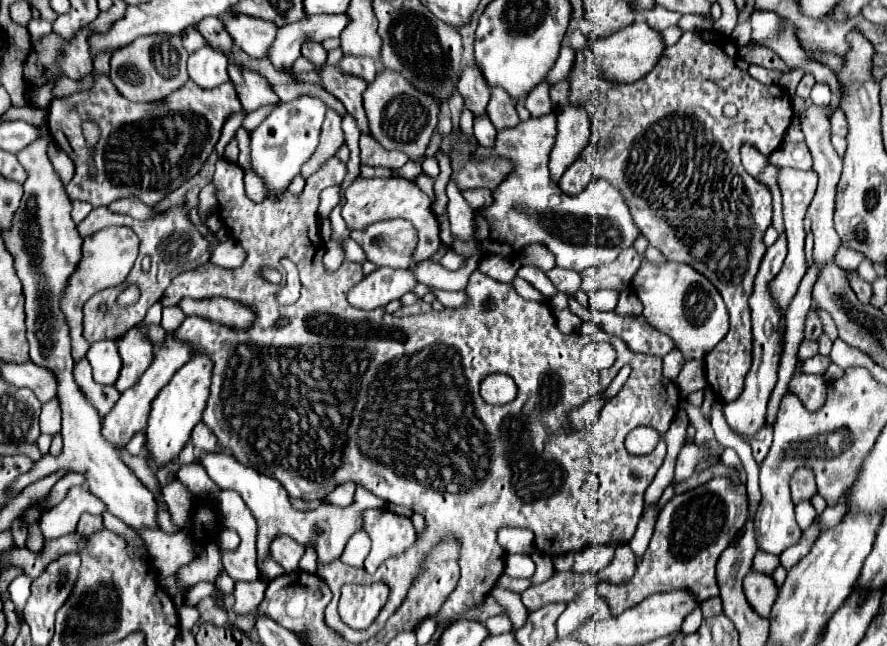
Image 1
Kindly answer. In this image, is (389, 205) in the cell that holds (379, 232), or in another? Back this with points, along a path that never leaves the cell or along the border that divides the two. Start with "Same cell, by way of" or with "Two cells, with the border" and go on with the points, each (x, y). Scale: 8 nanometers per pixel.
Two cells, with the border (351, 232), (353, 230), (364, 230), (367, 224), (372, 224), (373, 222), (395, 220), (395, 218), (408, 220), (417, 231), (418, 240), (415, 263)

